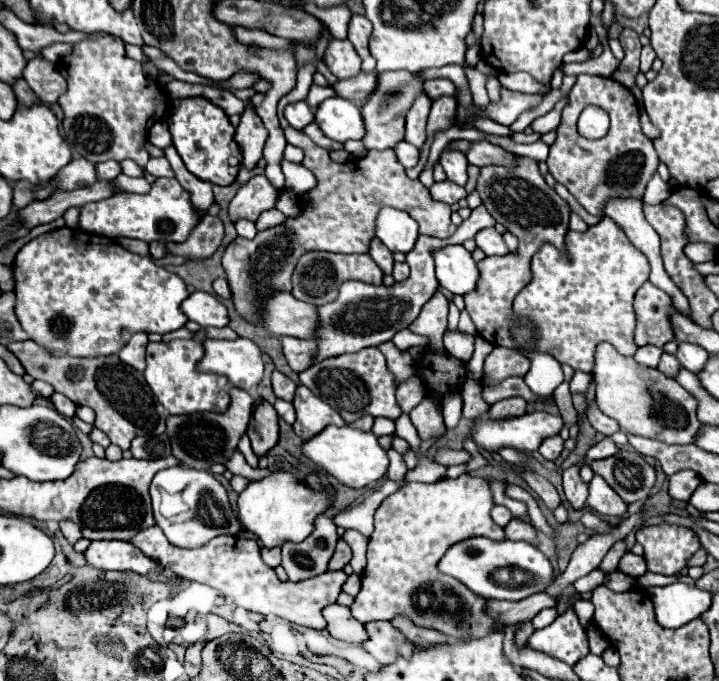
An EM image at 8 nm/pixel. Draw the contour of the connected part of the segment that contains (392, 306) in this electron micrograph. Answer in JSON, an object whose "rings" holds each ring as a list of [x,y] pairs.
{"rings":[[[484,205],[476,207],[472,211],[472,215],[462,221],[462,225],[456,229],[456,233],[448,239],[436,239],[436,237],[418,237],[416,241],[416,247],[406,255],[406,263],[410,265],[410,277],[402,283],[394,283],[392,289],[386,287],[386,285],[364,285],[360,281],[346,281],[342,287],[340,287],[340,293],[336,297],[336,301],[330,301],[328,305],[320,305],[316,307],[316,313],[318,313],[318,333],[316,333],[316,353],[312,355],[312,363],[320,363],[324,359],[330,359],[330,357],[338,357],[338,355],[344,355],[344,353],[358,353],[360,349],[364,347],[378,347],[380,343],[386,343],[394,337],[394,333],[402,331],[402,329],[408,329],[408,325],[412,325],[412,321],[416,321],[420,309],[428,303],[428,299],[436,293],[438,289],[438,281],[436,281],[436,275],[434,275],[434,257],[432,253],[436,249],[442,249],[444,245],[462,245],[466,239],[474,239],[474,235],[480,231],[480,229],[486,229],[486,227],[492,227],[496,221],[492,219],[492,215],[484,209]]]}

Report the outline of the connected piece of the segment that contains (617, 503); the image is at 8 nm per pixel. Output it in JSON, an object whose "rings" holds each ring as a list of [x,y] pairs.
{"rings":[[[594,475],[592,483],[588,485],[588,503],[586,505],[600,515],[614,515],[614,517],[620,517],[628,511],[628,503],[624,503],[600,475]]]}

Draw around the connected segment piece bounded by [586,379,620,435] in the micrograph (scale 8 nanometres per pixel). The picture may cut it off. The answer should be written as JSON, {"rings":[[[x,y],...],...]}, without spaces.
{"rings":[[[594,379],[590,381],[590,387],[588,387],[588,391],[586,391],[586,403],[588,403],[588,421],[590,421],[590,425],[598,431],[598,433],[602,433],[602,435],[614,435],[618,429],[620,429],[620,425],[614,421],[614,419],[610,419],[610,417],[606,417],[600,409],[598,409],[598,405],[596,405],[596,401],[594,401]]]}

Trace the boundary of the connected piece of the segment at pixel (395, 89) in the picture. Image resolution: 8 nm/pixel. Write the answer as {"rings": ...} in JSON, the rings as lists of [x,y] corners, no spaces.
{"rings":[[[386,71],[378,75],[378,87],[372,93],[372,97],[364,101],[362,107],[362,117],[366,125],[366,137],[362,141],[366,149],[394,149],[400,141],[404,141],[406,113],[420,89],[422,89],[422,81],[412,73]]]}

